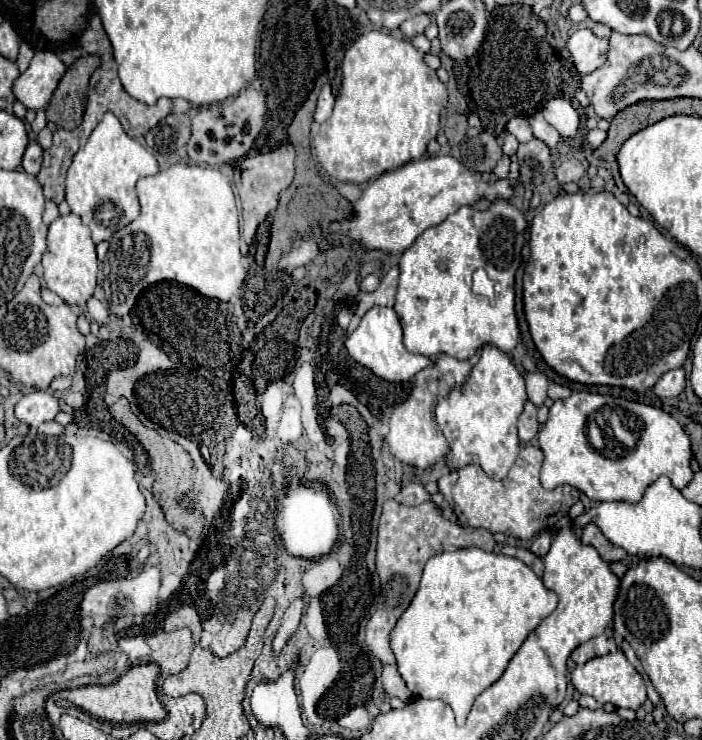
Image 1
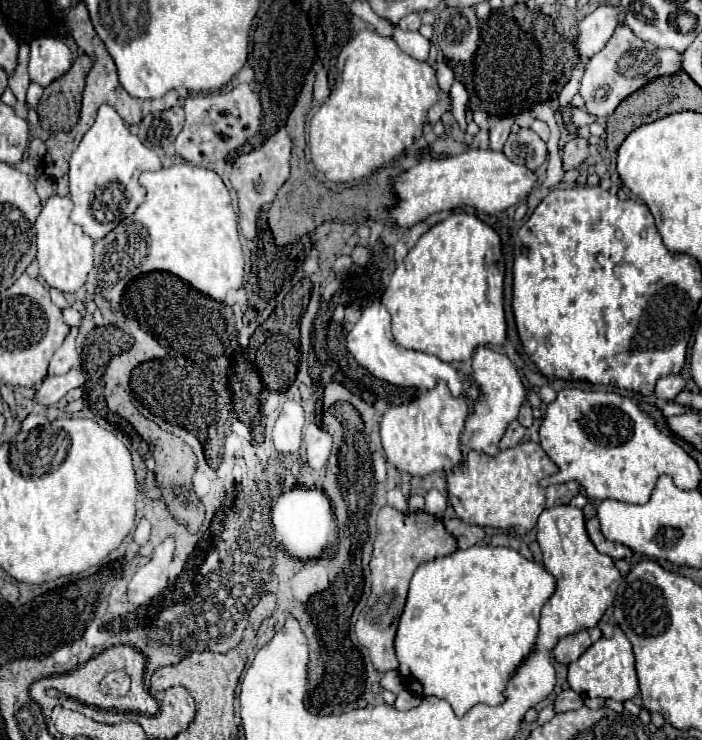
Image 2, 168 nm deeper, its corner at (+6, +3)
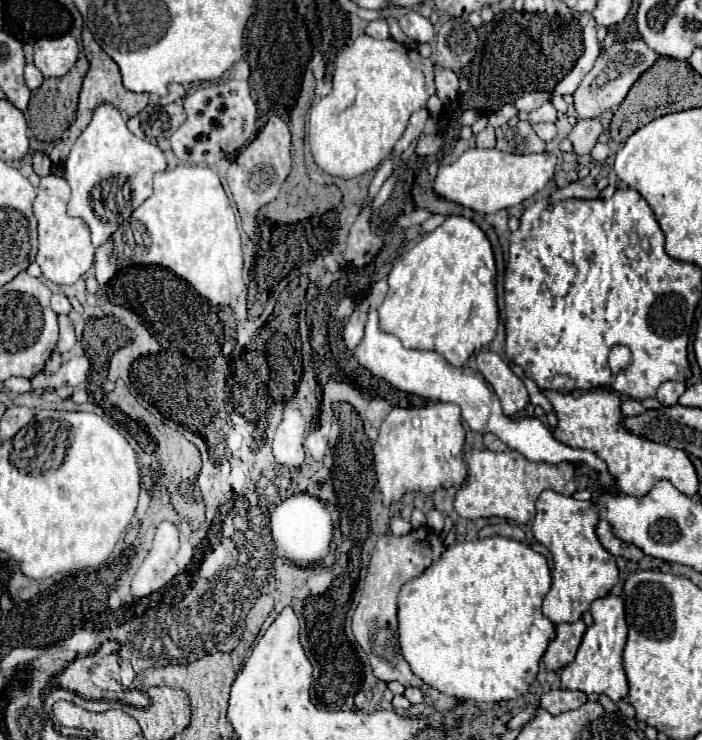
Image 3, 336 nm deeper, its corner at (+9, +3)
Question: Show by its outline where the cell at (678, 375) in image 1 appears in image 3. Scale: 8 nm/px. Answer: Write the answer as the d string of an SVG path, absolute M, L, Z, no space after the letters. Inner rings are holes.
M664 382L660 388L658 388L658 394L656 394L656 400L664 406L674 406L678 402L678 398L682 396L682 392L686 390L686 386L682 382Z

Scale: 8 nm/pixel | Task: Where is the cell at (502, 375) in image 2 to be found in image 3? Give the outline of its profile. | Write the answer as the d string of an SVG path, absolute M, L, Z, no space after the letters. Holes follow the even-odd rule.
M480 352L476 356L476 362L482 376L492 384L494 392L498 394L504 414L512 416L522 412L528 404L528 390L522 380L508 368L508 364L496 352Z

